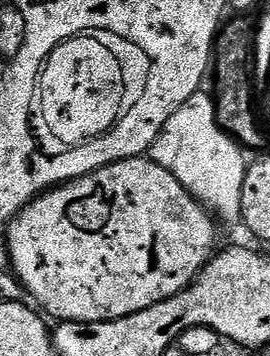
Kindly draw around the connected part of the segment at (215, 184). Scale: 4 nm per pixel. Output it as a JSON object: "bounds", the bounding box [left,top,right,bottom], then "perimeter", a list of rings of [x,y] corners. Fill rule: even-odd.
{"bounds":[149,91,249,226],"perimeter":[[[200,91],[185,99],[185,103],[169,115],[169,123],[161,127],[161,135],[152,143],[149,156],[174,175],[177,183],[189,190],[222,224],[224,221],[238,226],[243,219],[241,191],[249,164],[242,152],[239,142],[219,125],[214,96]]]}

